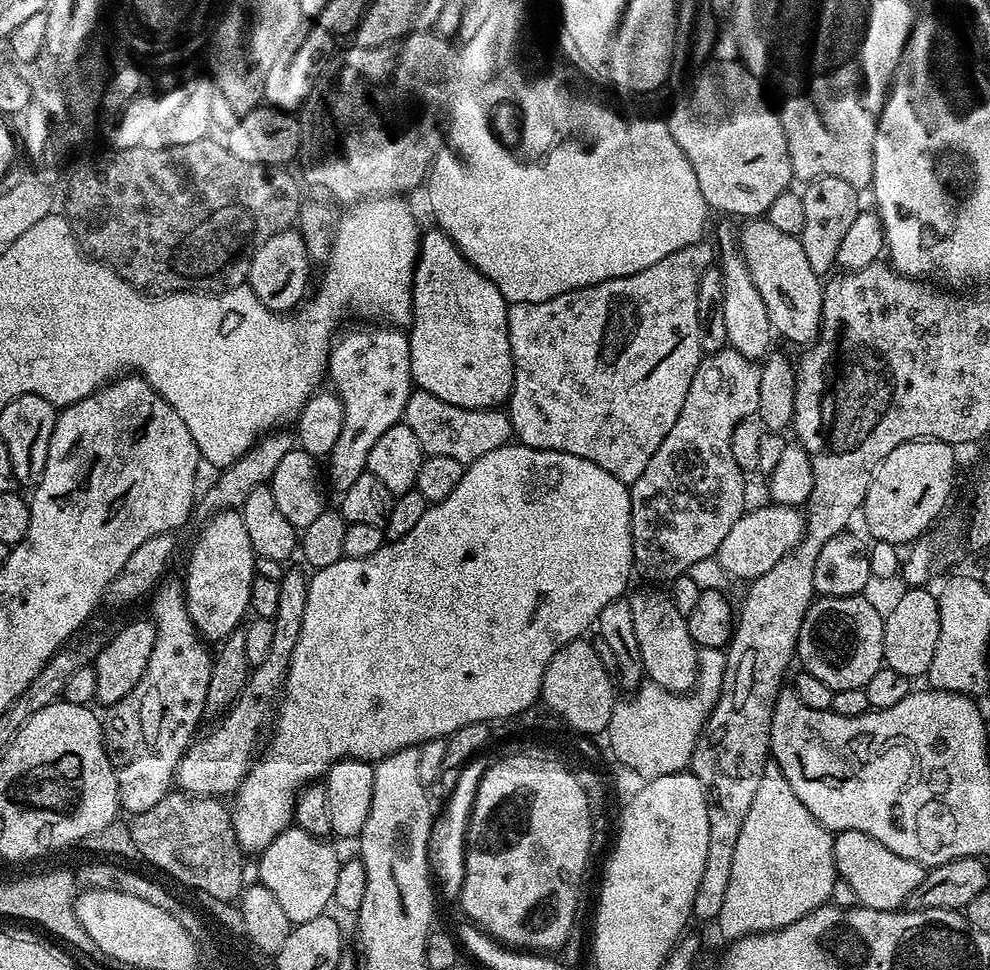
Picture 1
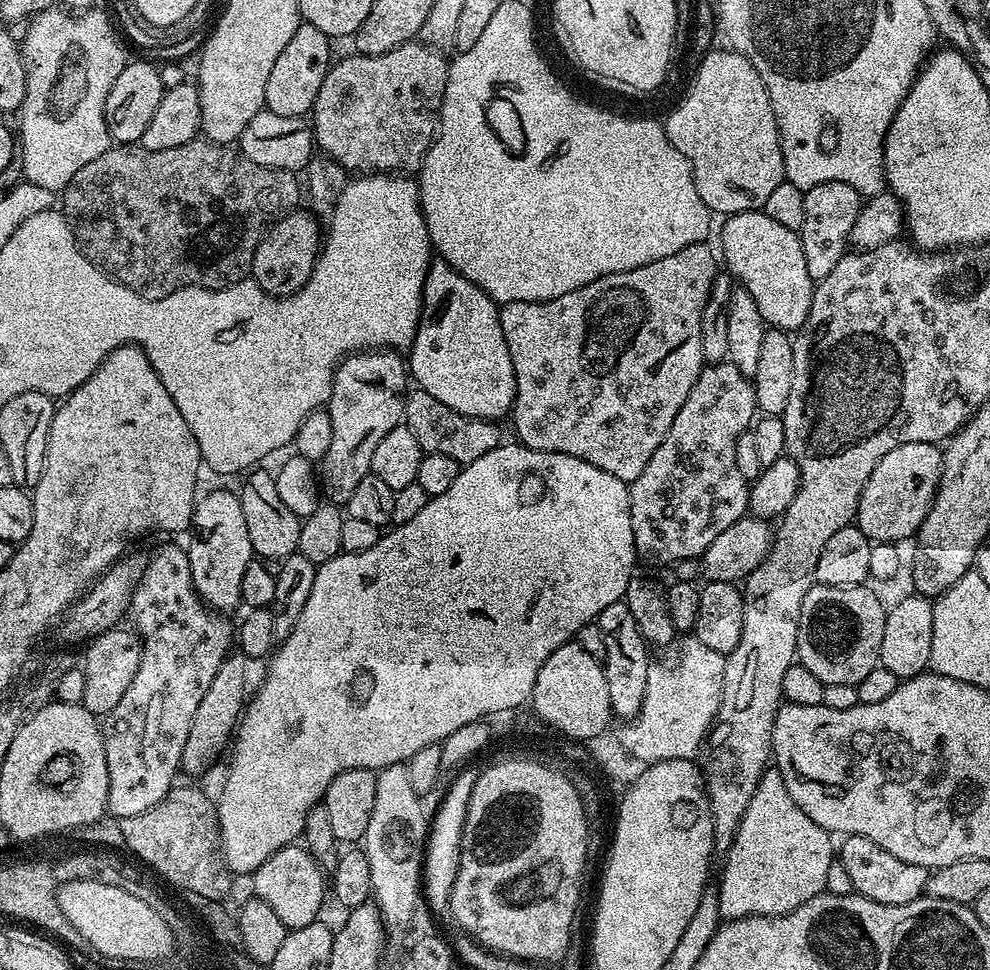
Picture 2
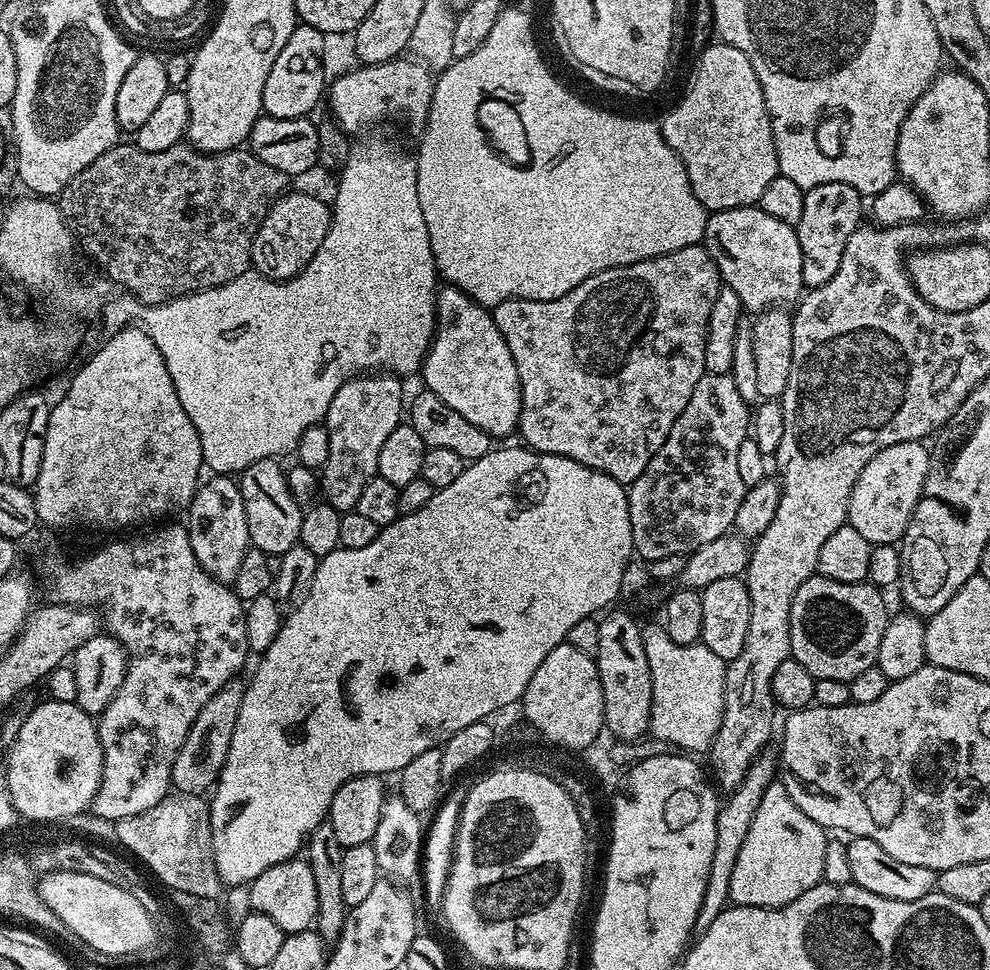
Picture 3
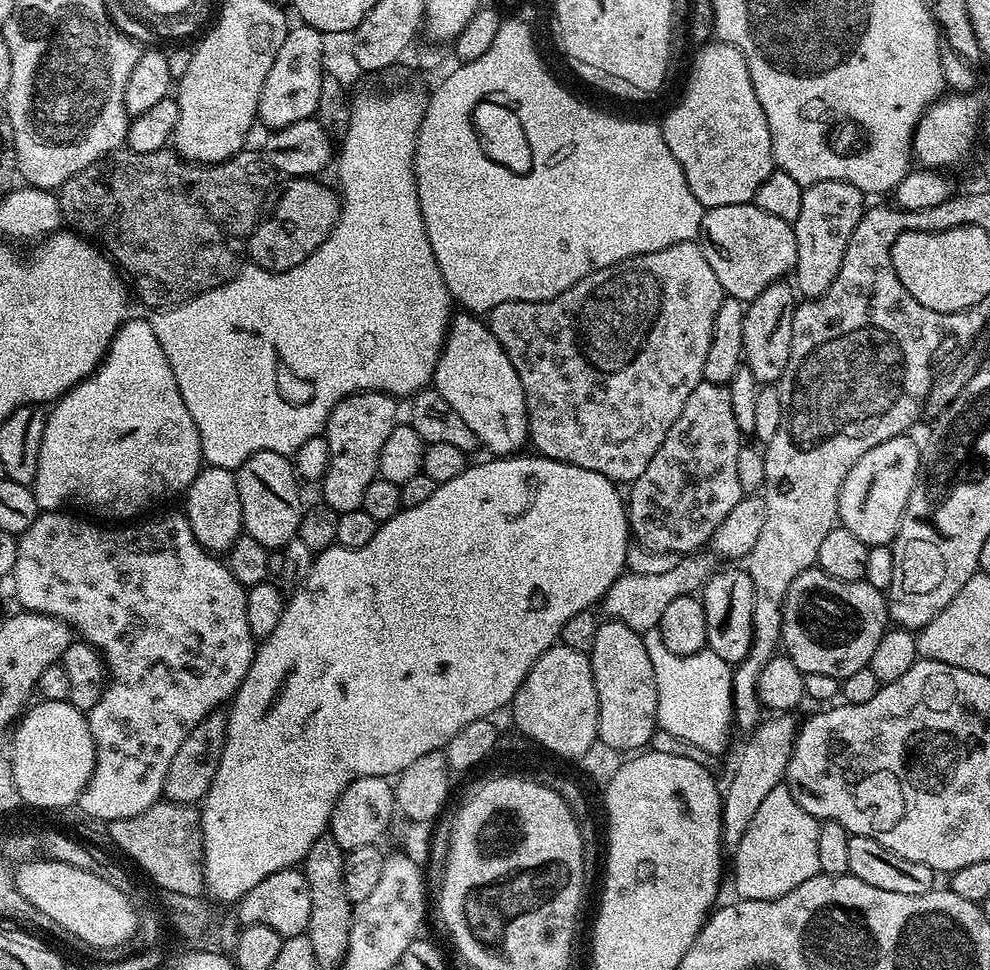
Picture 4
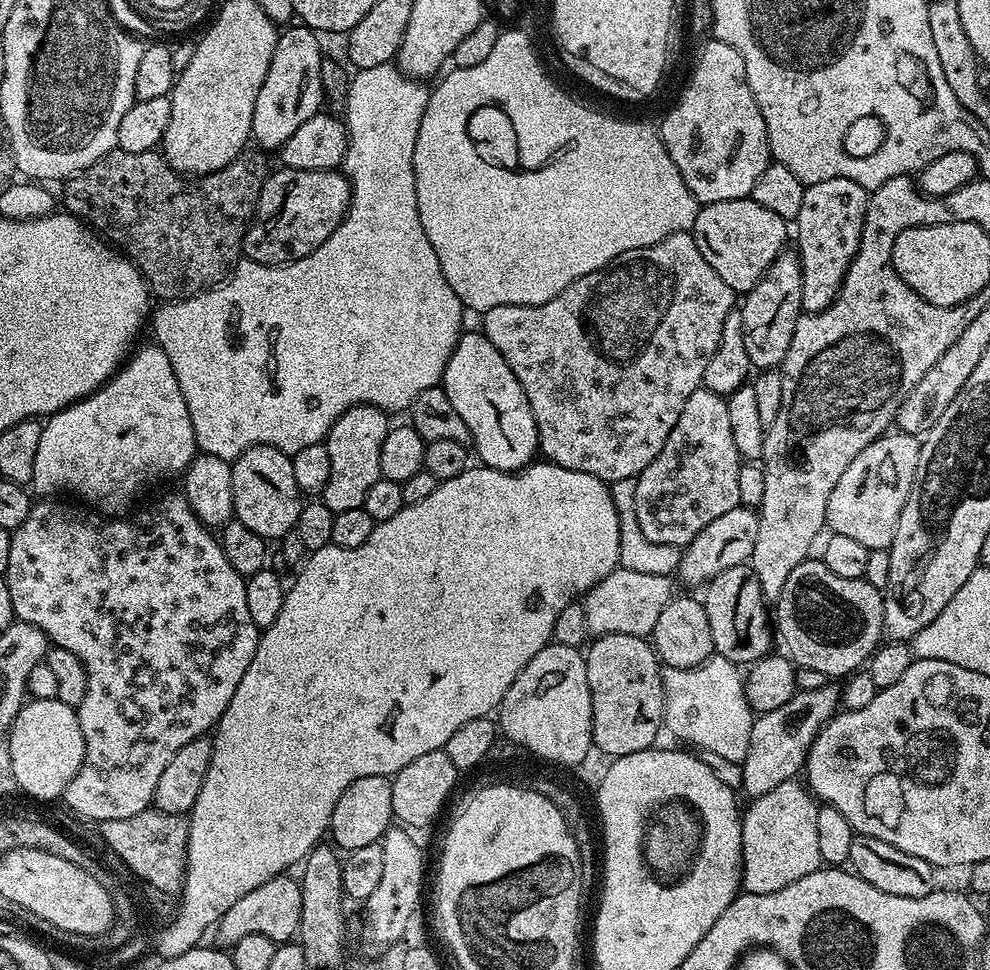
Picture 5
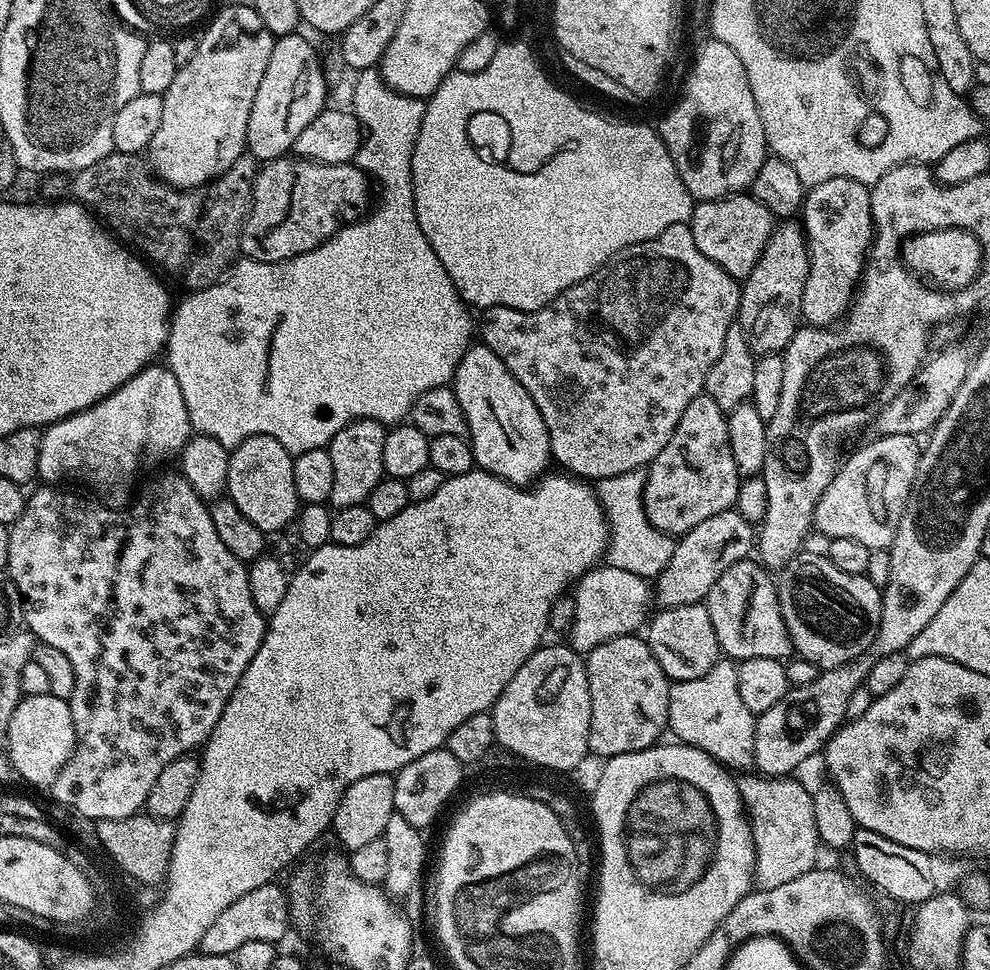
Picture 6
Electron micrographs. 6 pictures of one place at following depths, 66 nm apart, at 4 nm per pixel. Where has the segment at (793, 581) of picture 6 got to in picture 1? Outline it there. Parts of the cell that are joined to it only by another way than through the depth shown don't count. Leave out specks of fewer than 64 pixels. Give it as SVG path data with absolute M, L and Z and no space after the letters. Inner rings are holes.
M820 596L813 599L812 605L806 610L806 618L802 618L802 626L796 643L796 656L801 669L821 682L826 682L832 692L838 690L858 690L870 682L871 676L878 674L884 662L884 617L858 596Z

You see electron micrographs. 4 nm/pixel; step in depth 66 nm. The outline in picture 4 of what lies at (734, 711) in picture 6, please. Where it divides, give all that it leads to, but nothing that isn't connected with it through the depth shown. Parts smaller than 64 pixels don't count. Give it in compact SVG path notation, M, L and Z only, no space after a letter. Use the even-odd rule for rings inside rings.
M659 628L643 633L650 666L654 666L654 682L658 686L656 723L676 740L685 740L704 752L724 752L734 733L732 718L733 665L710 651L694 654L674 654L662 642Z

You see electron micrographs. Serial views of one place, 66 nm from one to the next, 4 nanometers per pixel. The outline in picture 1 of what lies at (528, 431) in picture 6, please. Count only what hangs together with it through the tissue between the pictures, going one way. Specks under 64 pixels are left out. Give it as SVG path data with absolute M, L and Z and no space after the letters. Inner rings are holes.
M425 231L420 237L420 256L412 275L412 323L407 338L413 385L454 406L500 408L507 405L514 382L508 337L509 303L490 278L469 264L445 232L431 231Z

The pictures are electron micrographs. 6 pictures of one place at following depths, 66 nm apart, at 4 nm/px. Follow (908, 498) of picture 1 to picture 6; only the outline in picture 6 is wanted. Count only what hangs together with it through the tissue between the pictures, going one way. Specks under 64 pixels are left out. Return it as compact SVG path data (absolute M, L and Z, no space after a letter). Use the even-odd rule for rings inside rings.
M906 434L877 435L875 439L837 467L830 486L818 498L812 522L815 531L828 540L854 538L867 548L888 550L896 537L922 448L917 437Z

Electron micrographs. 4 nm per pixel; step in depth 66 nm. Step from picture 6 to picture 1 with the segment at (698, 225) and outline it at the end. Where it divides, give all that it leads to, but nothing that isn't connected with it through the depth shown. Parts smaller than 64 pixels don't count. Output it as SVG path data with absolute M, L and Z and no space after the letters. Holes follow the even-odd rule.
M752 218L745 224L748 225L738 232L738 247L750 270L750 278L754 278L754 286L758 286L758 294L762 294L762 302L766 302L766 314L770 314L773 333L777 337L785 336L790 343L800 344L799 346L813 343L820 335L824 289L821 277L814 274L810 261L806 258L806 250L802 250L797 237L782 234L782 230L770 226L766 218Z

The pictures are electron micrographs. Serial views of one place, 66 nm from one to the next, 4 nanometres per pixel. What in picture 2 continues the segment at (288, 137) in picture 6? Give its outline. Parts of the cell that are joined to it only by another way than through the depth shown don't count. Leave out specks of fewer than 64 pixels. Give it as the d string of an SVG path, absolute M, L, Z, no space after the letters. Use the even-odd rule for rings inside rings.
M300 23L298 30L294 30L294 38L290 38L290 42L286 42L286 47L282 49L282 54L278 54L274 70L270 70L264 108L283 116L307 117L318 98L318 90L322 90L322 82L333 60L329 37L314 26Z

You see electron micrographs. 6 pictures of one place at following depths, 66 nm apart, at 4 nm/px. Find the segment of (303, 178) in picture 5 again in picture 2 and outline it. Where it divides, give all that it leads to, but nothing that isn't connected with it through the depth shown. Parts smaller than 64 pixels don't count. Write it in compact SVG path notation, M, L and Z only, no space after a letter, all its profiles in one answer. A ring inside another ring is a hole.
M293 210L280 217L260 239L252 259L251 279L272 296L289 296L310 278L322 247L322 224L308 210Z

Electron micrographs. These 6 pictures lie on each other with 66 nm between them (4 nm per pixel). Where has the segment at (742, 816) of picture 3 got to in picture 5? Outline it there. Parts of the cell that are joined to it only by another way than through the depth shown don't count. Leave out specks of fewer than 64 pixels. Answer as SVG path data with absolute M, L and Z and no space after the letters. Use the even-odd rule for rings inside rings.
M826 682L818 690L796 691L783 706L769 712L761 712L753 719L750 730L750 746L744 763L739 765L740 784L748 798L755 798L782 786L782 782L797 779L814 738L837 715L841 707L840 688Z

